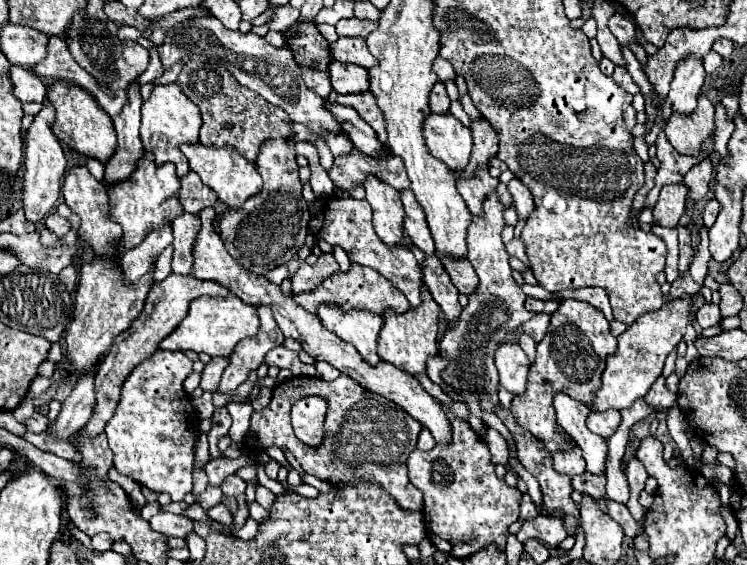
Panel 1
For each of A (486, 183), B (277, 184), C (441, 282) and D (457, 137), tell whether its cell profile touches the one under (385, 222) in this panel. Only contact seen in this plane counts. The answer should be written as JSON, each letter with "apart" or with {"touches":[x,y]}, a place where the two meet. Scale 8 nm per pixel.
{"A":"apart","B":"apart","C":"apart","D":"apart"}

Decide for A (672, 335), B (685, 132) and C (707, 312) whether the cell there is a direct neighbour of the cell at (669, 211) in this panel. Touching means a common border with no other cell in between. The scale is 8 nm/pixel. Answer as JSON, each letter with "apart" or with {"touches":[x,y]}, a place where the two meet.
{"A":"apart","B":"apart","C":"apart"}

